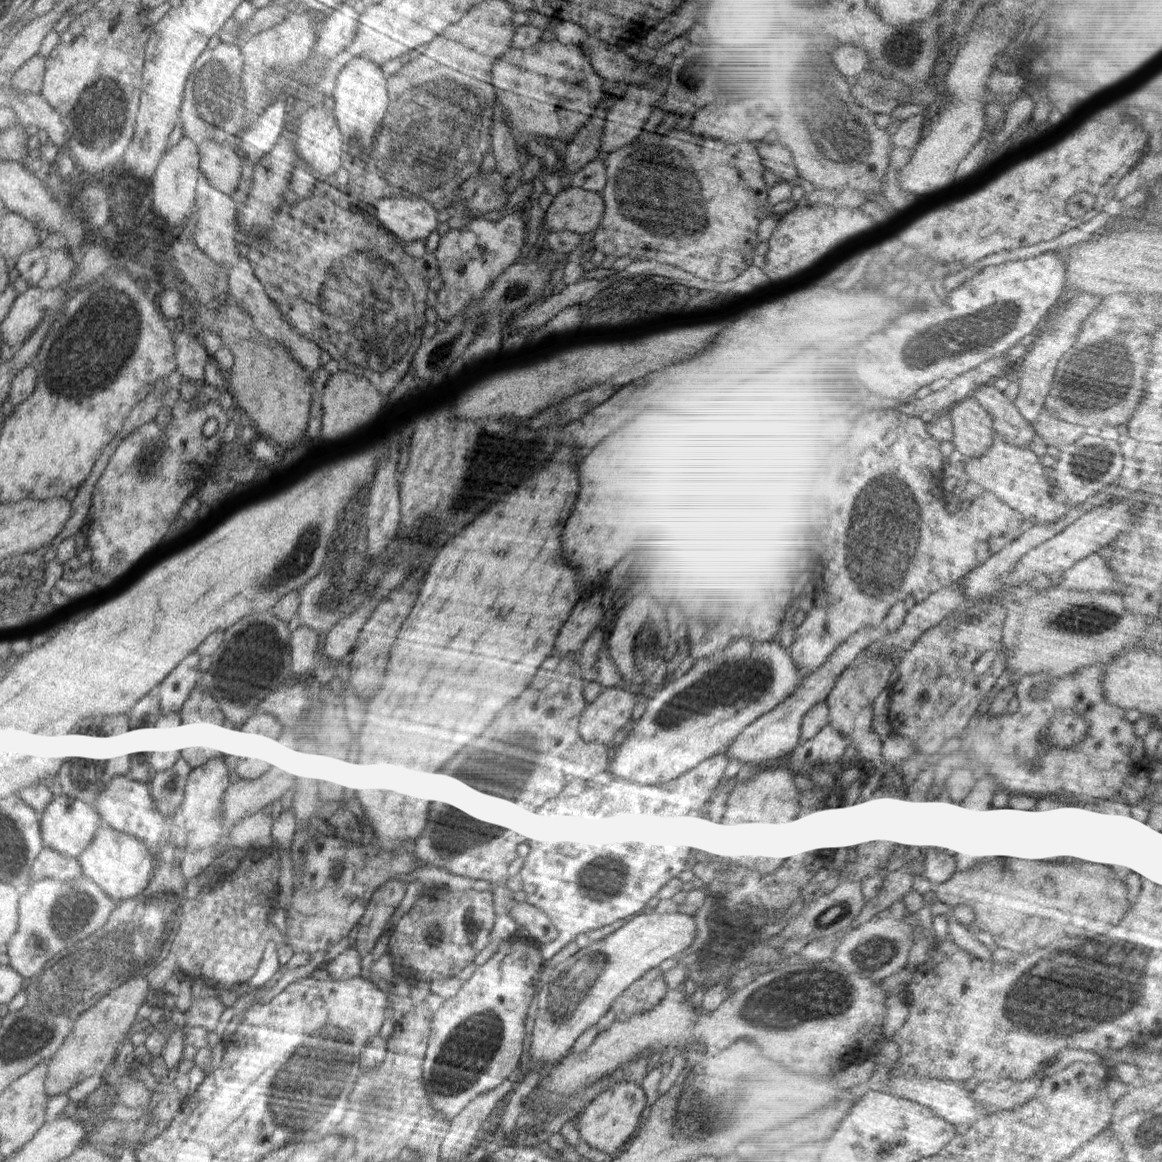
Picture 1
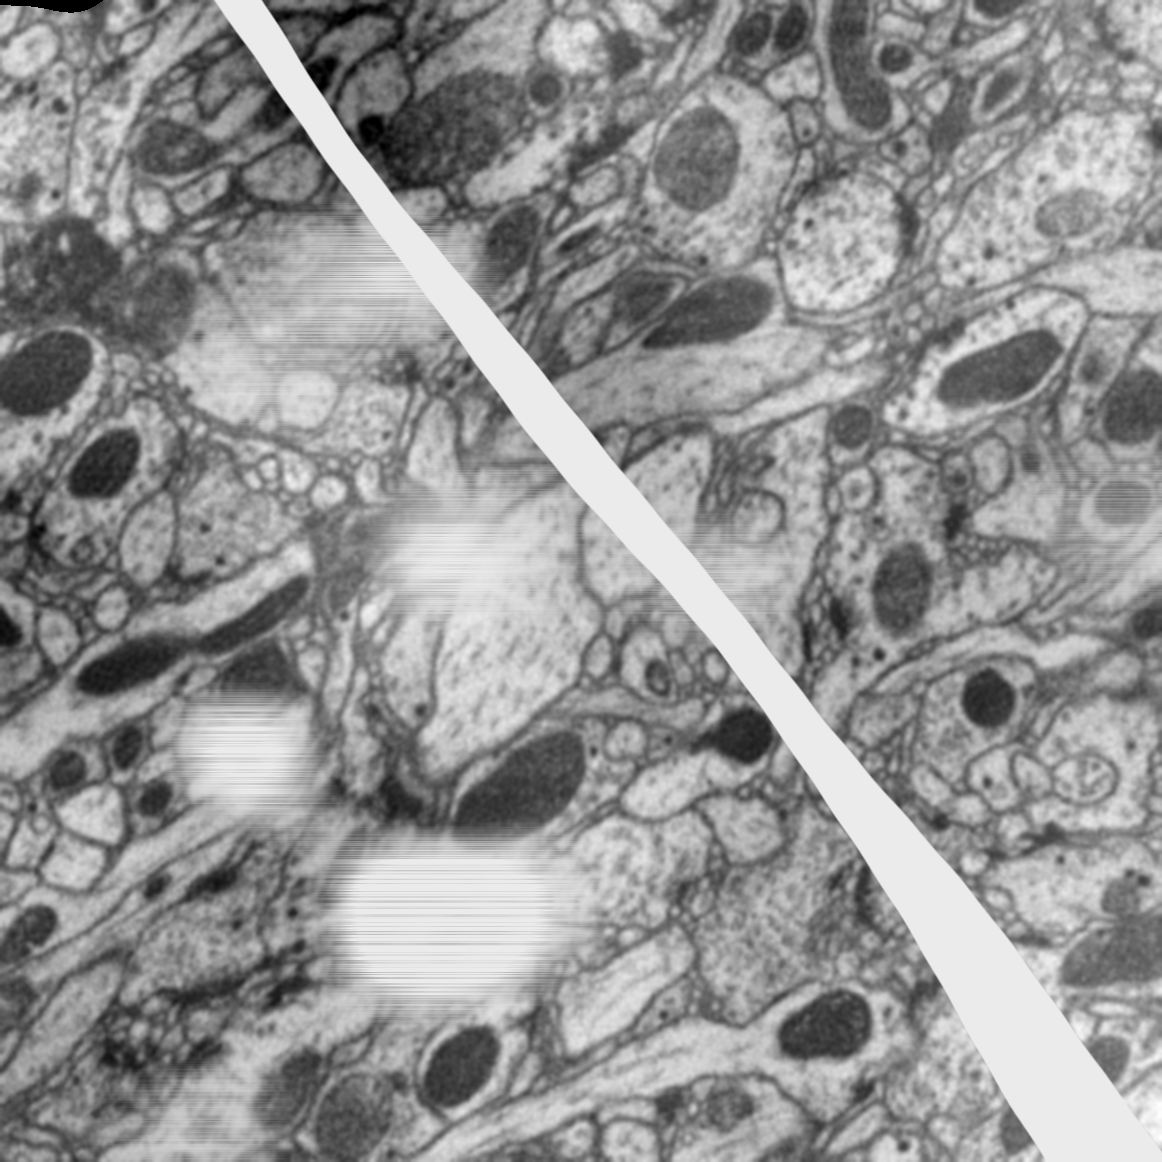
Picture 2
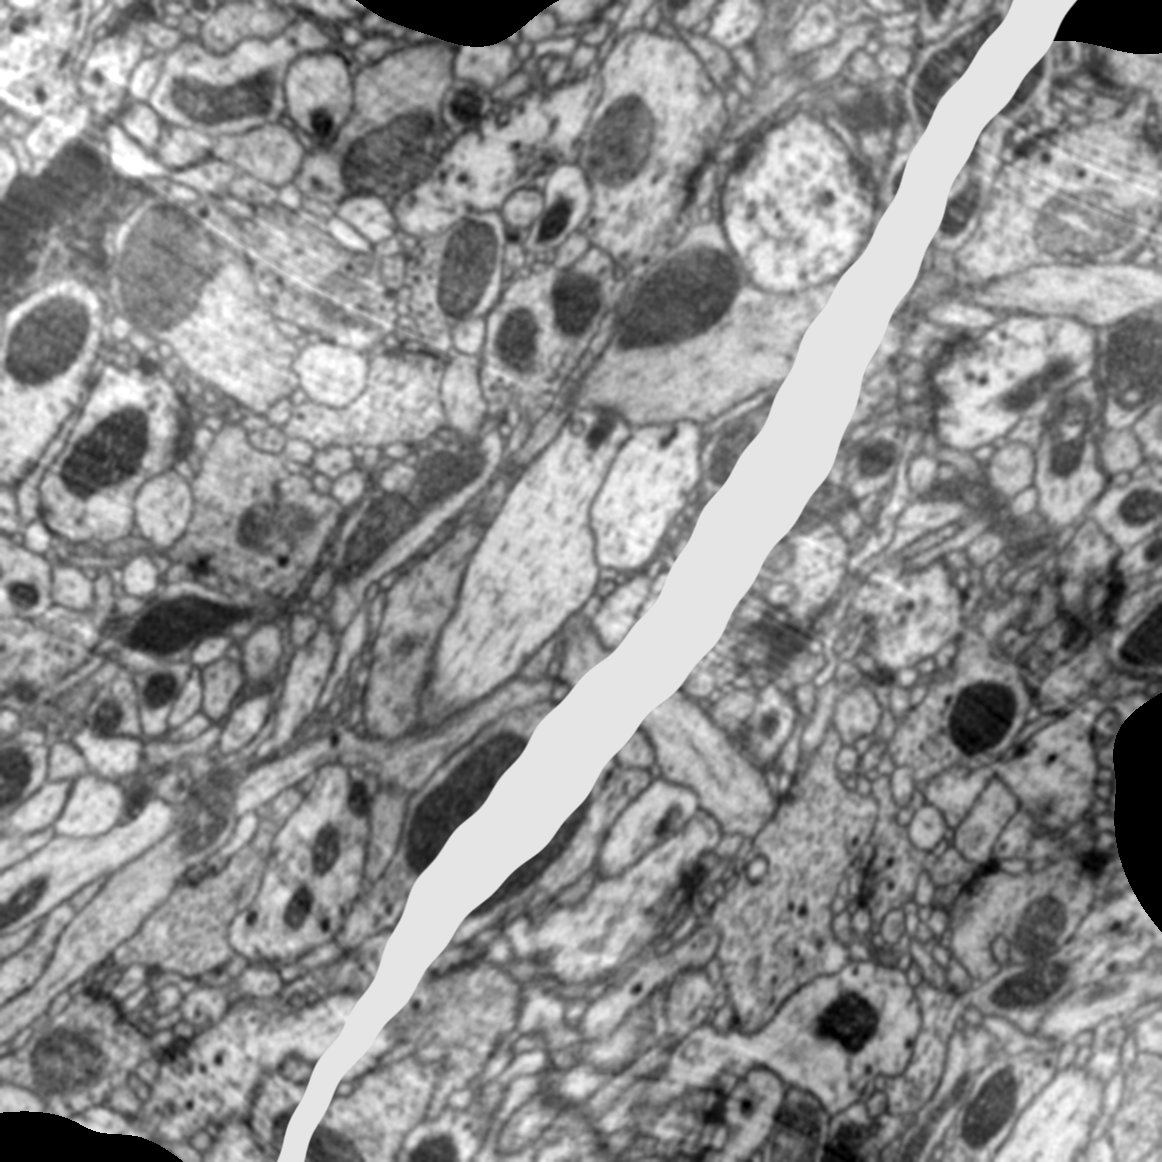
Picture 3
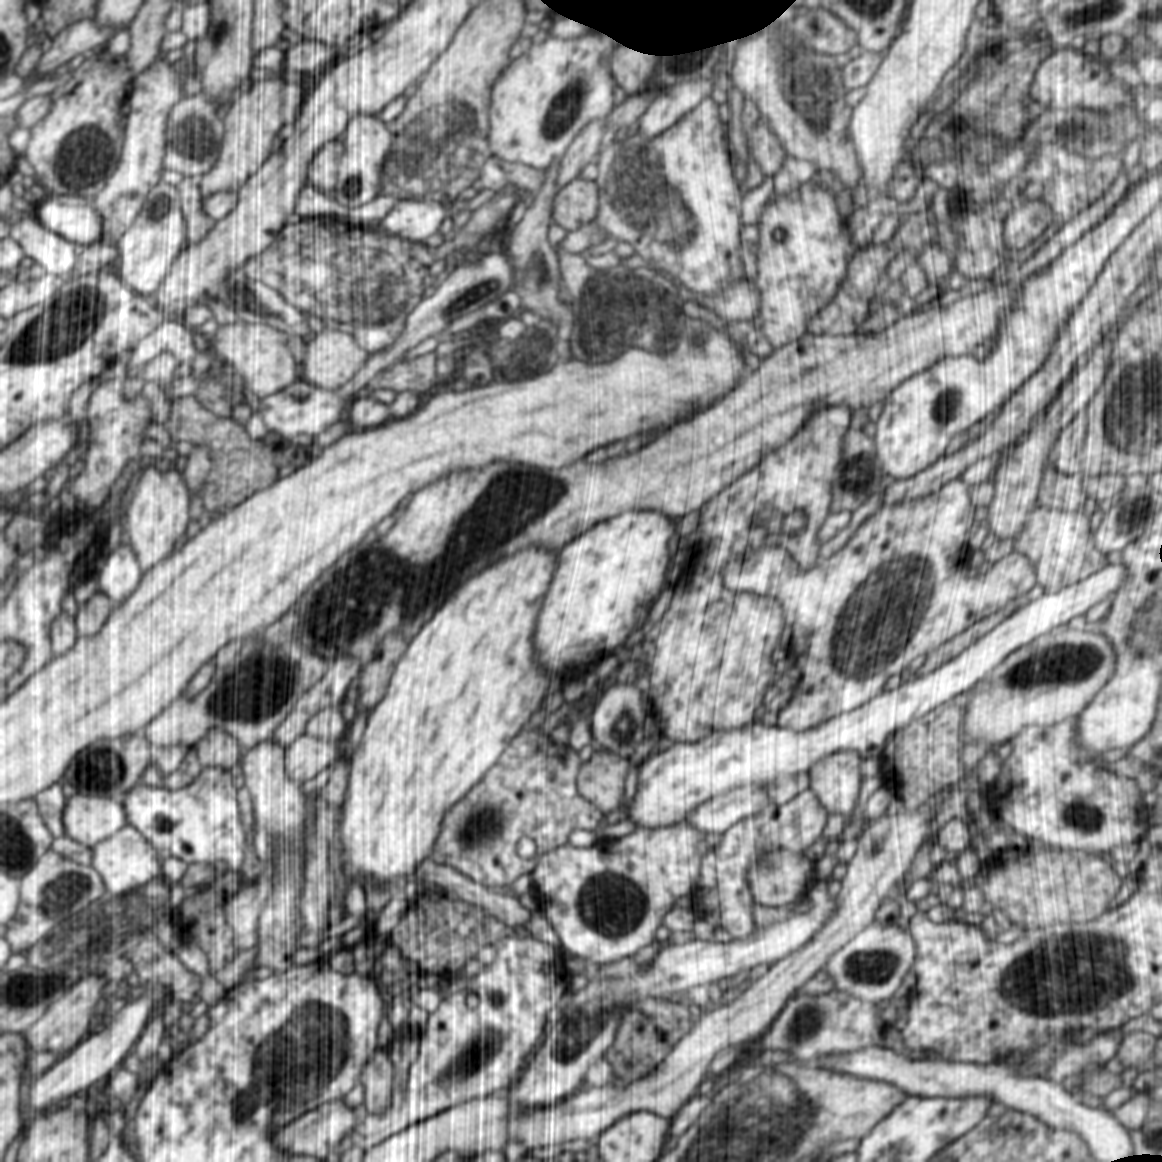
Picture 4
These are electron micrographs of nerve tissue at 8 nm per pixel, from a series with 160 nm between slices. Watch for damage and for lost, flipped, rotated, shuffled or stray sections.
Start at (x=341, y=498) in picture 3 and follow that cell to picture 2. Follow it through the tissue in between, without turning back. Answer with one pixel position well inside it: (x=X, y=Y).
(x=330, y=492)

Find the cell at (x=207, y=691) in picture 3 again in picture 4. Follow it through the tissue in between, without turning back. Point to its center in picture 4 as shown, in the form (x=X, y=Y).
(x=216, y=749)

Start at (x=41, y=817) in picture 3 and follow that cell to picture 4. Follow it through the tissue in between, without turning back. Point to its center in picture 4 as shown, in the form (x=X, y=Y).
(x=88, y=821)

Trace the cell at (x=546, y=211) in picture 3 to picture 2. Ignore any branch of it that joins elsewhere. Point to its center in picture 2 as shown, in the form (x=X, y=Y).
(x=600, y=220)

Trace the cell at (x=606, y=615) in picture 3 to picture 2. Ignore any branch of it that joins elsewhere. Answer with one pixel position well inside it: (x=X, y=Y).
(x=645, y=667)

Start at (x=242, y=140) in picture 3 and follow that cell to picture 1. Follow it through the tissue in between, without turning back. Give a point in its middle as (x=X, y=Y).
(x=319, y=137)

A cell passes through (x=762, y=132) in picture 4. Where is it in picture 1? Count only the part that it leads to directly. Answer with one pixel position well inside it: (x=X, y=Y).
(x=777, y=158)

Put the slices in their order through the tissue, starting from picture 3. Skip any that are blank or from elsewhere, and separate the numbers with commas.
3, 2, 1, 4

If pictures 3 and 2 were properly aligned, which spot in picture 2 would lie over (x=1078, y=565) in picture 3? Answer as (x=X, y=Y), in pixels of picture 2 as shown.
(x=1052, y=551)

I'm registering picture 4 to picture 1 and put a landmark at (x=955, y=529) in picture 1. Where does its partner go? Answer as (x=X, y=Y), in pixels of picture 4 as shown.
(x=967, y=594)

